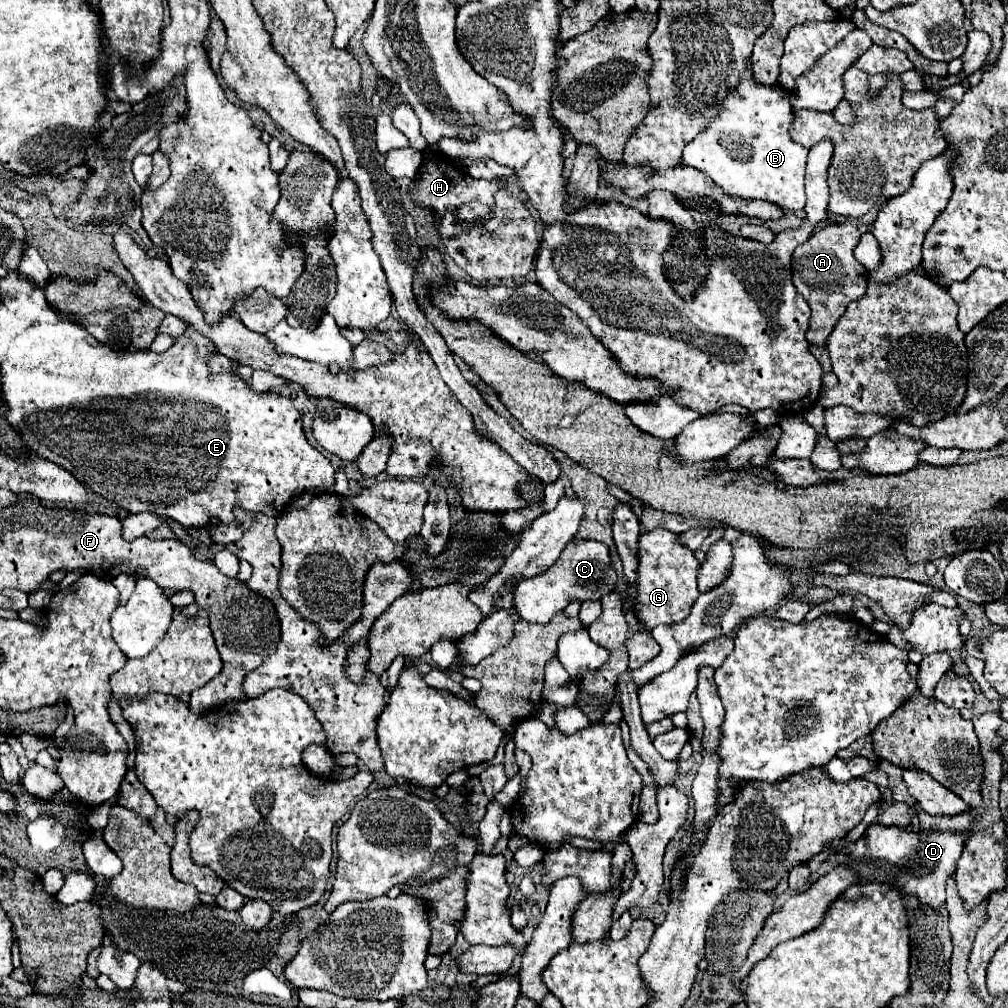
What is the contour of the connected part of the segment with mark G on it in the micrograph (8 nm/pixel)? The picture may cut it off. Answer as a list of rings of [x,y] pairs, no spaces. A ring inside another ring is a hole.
[[[654,529],[640,535],[640,551],[638,551],[638,595],[634,613],[640,621],[644,621],[646,629],[654,629],[660,623],[678,623],[690,615],[690,609],[700,595],[696,585],[696,573],[700,563],[694,553],[678,543],[678,535],[666,529]]]

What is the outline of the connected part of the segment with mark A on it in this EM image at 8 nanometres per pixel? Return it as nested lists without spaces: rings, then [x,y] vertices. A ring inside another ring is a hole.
[[[852,223],[826,225],[814,231],[804,245],[798,245],[792,253],[792,283],[798,293],[808,301],[812,315],[806,331],[806,341],[816,347],[824,347],[834,325],[844,315],[848,303],[860,299],[866,293],[868,271],[854,259],[854,247],[860,241],[860,231]]]

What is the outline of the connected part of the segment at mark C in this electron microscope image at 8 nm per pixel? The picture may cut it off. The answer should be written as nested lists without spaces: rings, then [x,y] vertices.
[[[570,541],[558,561],[544,573],[524,579],[514,587],[514,607],[522,619],[546,623],[554,613],[562,611],[572,599],[600,599],[616,585],[616,571],[610,561],[608,547],[598,541]]]

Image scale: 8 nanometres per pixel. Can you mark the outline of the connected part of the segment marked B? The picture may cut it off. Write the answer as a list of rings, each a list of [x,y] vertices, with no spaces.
[[[746,61],[746,71],[740,73],[740,81],[734,91],[724,95],[724,99],[716,105],[718,115],[714,121],[694,137],[684,147],[682,161],[686,165],[696,167],[710,175],[726,193],[736,197],[748,197],[748,199],[766,199],[778,203],[784,211],[792,213],[804,207],[806,203],[806,191],[804,191],[804,169],[806,169],[806,157],[808,149],[804,145],[798,145],[790,137],[790,127],[794,121],[794,111],[788,101],[788,91],[780,89],[780,85],[760,85],[752,77],[752,61]]]

